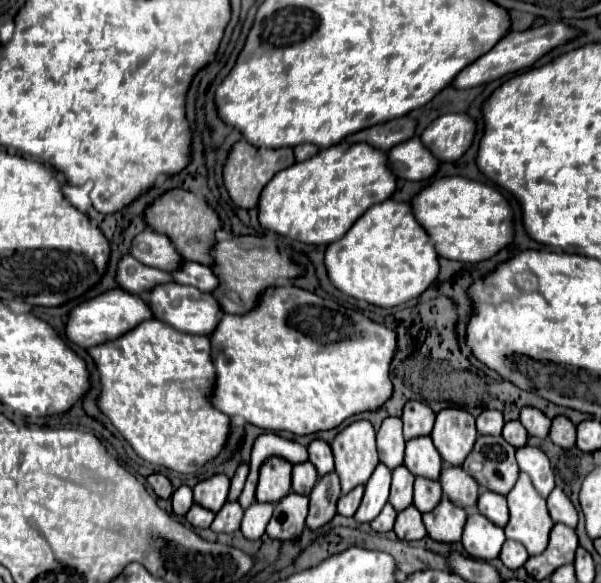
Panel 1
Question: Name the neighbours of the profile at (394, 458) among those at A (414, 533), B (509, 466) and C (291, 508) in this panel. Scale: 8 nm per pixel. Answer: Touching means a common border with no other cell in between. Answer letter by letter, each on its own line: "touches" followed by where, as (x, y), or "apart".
A: apart
B: apart
C: apart

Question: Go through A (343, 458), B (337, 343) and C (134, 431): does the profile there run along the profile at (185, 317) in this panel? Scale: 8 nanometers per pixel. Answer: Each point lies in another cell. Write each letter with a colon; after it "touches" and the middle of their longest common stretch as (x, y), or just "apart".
A: apart
B: touches (216, 326)
C: touches (180, 329)

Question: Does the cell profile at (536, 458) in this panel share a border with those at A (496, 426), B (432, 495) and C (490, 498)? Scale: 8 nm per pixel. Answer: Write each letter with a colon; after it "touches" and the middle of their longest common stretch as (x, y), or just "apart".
A: apart
B: apart
C: apart

